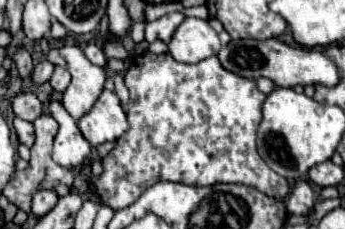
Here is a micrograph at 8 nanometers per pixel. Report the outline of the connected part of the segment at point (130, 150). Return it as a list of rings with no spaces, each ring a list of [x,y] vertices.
[[[142,51],[132,59],[128,71],[124,73],[124,81],[130,91],[130,129],[102,159],[104,171],[94,179],[94,193],[100,203],[112,207],[114,211],[124,209],[158,181],[178,181],[200,187],[214,183],[244,183],[278,201],[288,195],[288,181],[272,171],[256,151],[256,129],[262,119],[262,99],[266,99],[266,95],[258,91],[256,81],[224,69],[216,55],[196,65],[184,65],[174,61],[168,53],[154,55],[150,51]]]

